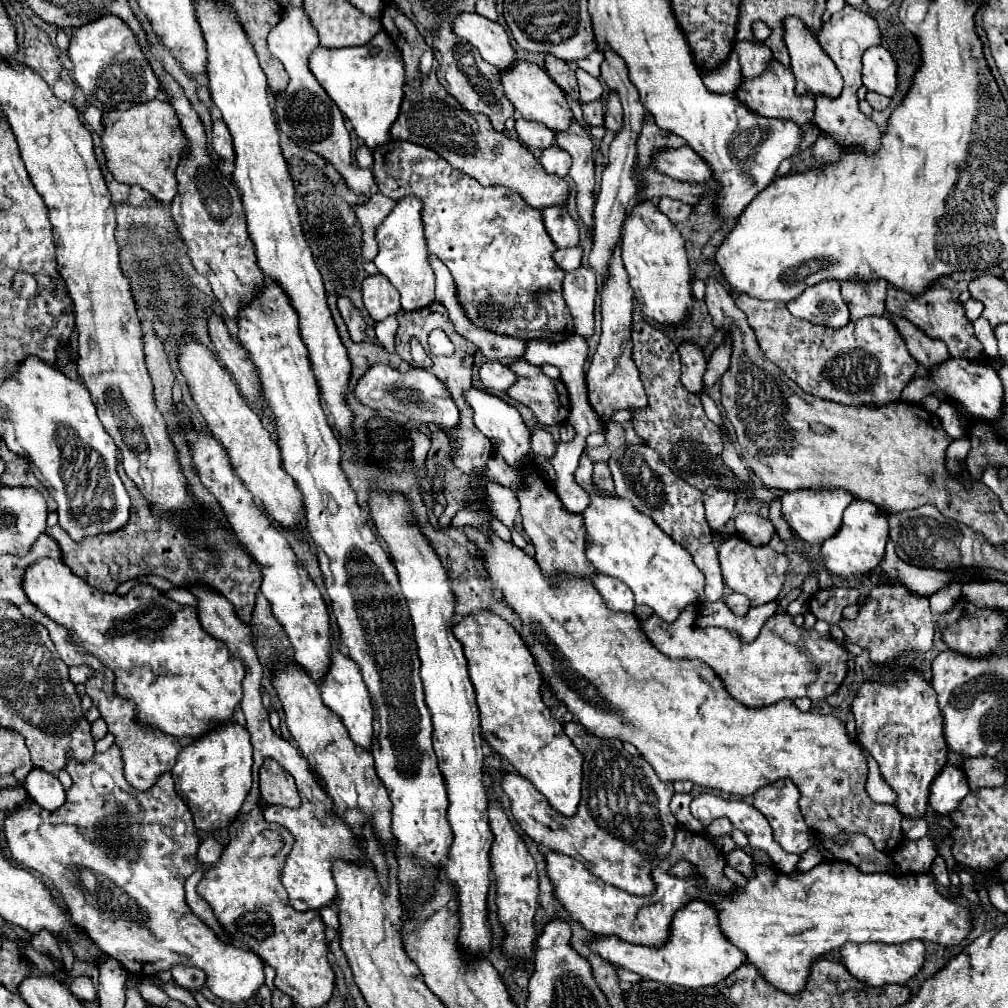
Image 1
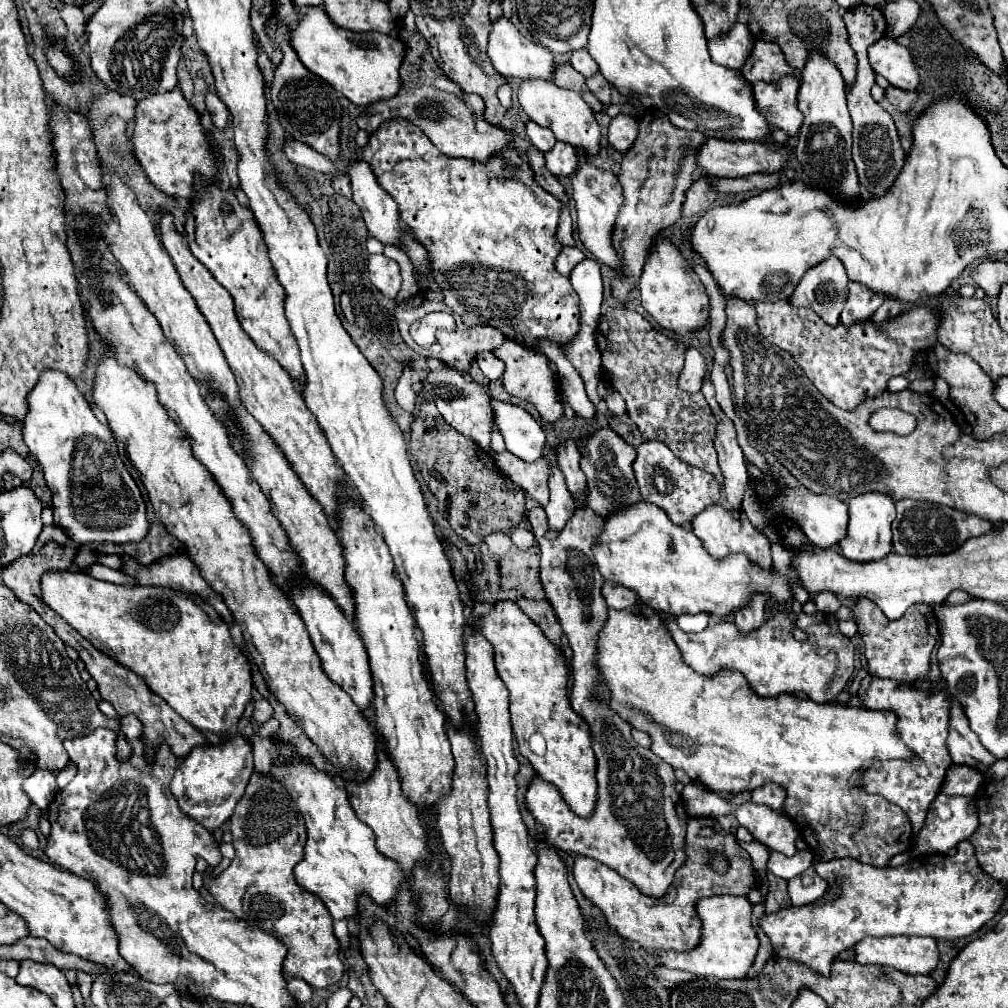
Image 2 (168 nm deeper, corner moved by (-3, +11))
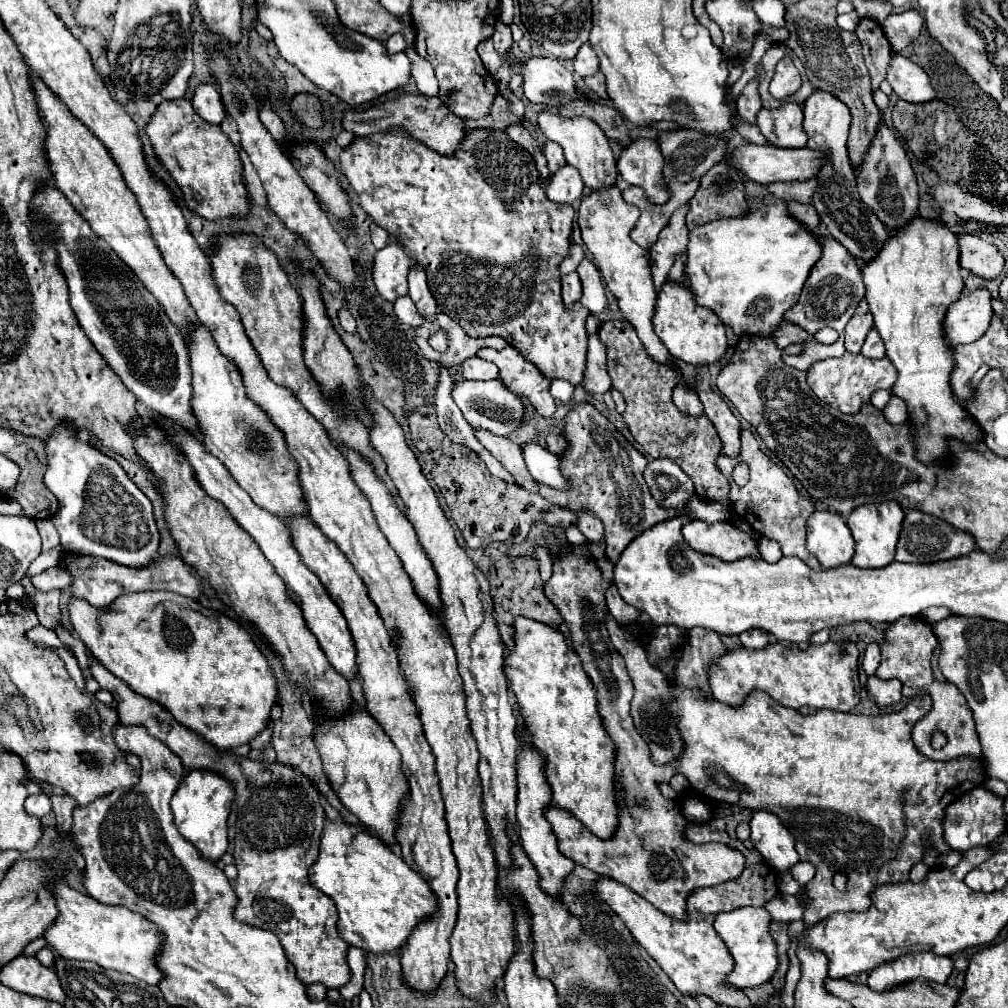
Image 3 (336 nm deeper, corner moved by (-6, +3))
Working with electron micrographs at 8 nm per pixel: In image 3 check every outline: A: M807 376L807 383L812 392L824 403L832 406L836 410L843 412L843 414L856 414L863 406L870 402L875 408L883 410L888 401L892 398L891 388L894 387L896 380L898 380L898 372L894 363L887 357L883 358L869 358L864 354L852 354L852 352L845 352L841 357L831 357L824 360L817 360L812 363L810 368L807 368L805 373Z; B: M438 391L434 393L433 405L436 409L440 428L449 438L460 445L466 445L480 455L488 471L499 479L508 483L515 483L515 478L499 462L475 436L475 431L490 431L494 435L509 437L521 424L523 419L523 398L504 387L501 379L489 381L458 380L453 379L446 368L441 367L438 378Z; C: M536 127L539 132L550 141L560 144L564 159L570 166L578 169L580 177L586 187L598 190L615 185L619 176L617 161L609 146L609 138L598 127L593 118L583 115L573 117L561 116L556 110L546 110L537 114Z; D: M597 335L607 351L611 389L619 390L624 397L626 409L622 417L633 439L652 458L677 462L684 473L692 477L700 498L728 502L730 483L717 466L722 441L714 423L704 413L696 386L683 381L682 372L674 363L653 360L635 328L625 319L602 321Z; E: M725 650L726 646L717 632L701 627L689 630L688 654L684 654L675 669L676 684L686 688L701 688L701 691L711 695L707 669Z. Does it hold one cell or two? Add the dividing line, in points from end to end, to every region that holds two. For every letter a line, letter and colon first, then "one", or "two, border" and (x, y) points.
A: two, border (890, 390), (878, 389), (870, 397), (869, 401)
B: two, border (456, 381), (451, 389), (451, 398), (465, 421), (475, 430)
C: one
D: two, border (682, 380), (672, 390), (673, 403), (686, 413), (703, 413)
E: one

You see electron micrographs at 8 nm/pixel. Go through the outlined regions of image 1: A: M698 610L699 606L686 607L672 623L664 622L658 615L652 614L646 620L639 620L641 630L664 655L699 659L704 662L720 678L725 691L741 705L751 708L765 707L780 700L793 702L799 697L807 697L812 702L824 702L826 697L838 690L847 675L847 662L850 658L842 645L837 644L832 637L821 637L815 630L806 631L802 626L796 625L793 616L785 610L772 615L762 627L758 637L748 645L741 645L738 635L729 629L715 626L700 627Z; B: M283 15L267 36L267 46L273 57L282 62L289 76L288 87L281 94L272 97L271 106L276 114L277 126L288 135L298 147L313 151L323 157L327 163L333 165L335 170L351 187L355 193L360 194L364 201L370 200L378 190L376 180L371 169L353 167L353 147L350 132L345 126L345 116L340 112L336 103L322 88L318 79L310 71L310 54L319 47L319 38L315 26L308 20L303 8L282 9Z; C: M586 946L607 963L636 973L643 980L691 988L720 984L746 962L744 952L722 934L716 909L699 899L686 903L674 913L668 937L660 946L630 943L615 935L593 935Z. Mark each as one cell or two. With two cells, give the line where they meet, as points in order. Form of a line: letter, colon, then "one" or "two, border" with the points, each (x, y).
A: one
B: one
C: one

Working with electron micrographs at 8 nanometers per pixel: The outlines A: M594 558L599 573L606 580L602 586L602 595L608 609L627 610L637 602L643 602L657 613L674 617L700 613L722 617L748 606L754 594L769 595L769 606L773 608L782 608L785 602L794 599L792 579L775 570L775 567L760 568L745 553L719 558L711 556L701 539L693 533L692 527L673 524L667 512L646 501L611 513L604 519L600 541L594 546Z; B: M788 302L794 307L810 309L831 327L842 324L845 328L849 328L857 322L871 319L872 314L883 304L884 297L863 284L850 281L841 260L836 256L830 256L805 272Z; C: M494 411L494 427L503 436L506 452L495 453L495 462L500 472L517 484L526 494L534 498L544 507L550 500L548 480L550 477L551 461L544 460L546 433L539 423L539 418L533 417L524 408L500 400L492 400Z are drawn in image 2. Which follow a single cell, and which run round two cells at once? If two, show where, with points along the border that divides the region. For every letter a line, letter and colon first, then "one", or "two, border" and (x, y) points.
A: two, border (606, 580), (608, 579), (628, 587), (641, 601)
B: two, border (850, 281), (847, 284), (844, 306), (839, 314), (840, 323)
C: two, border (506, 451), (510, 451), (526, 461), (542, 459)

